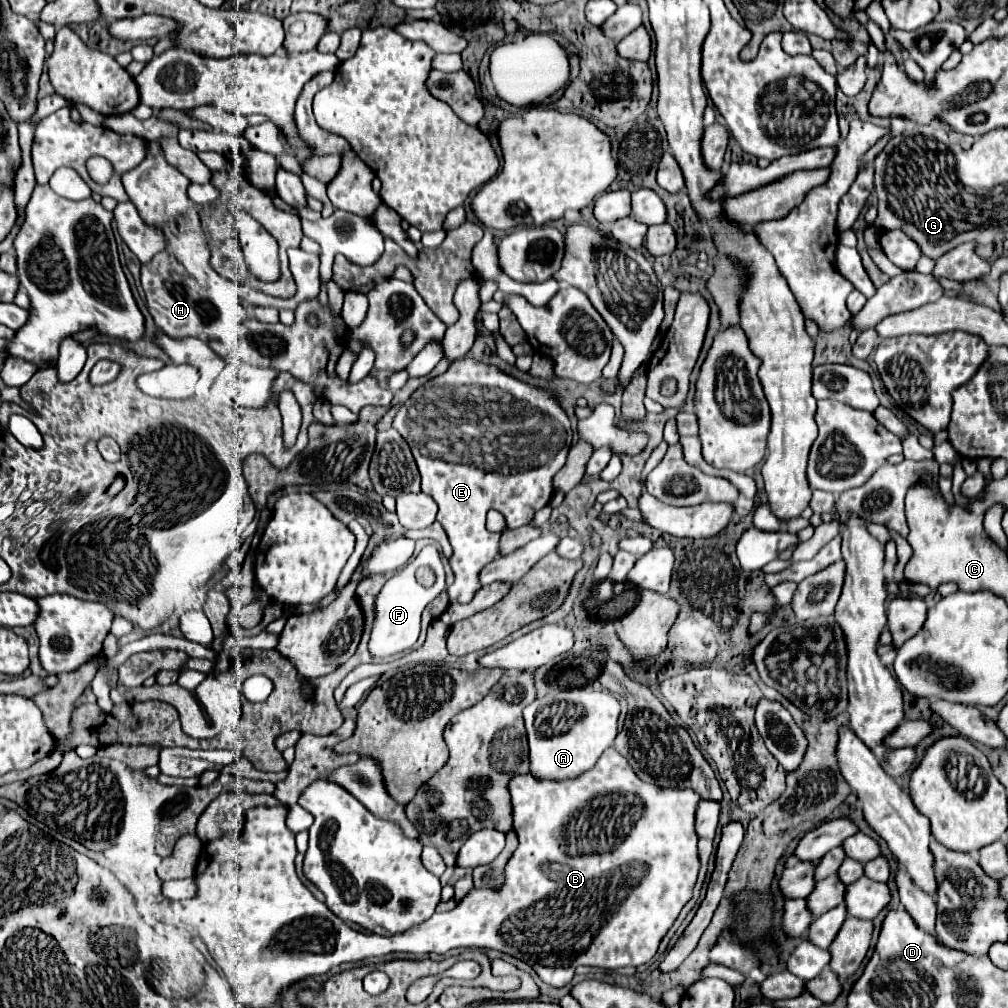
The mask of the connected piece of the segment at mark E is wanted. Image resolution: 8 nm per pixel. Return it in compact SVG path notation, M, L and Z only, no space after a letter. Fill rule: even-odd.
M461 359L453 361L443 375L437 375L425 385L421 385L409 397L409 401L399 407L393 419L393 427L409 443L421 473L421 489L427 495L431 495L439 505L437 521L443 525L449 543L453 547L453 557L449 559L449 563L455 573L455 583L447 587L449 603L469 603L473 599L473 591L481 587L477 579L481 567L497 557L499 547L497 545L499 533L489 533L485 529L487 511L495 507L505 515L509 529L515 529L527 525L533 519L535 511L539 511L549 503L553 493L551 479L563 467L571 447L573 439L571 423L565 411L553 399L553 393L525 385L515 377L501 373L493 365L485 365L475 359ZM425 403L445 403L445 405L429 409L425 407ZM513 423L547 423L547 425L543 431L527 431L513 427Z

